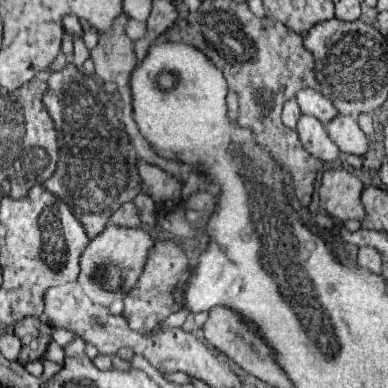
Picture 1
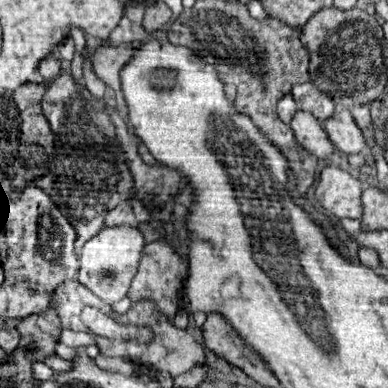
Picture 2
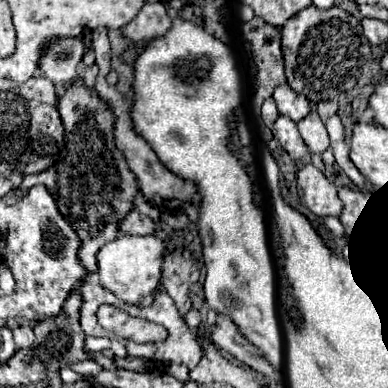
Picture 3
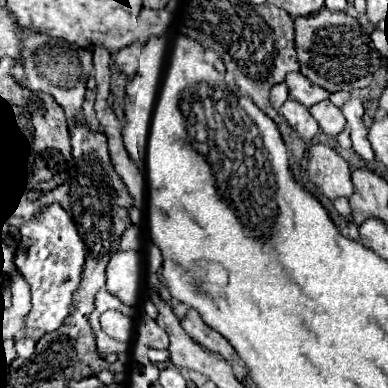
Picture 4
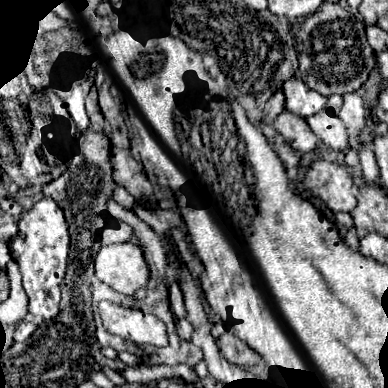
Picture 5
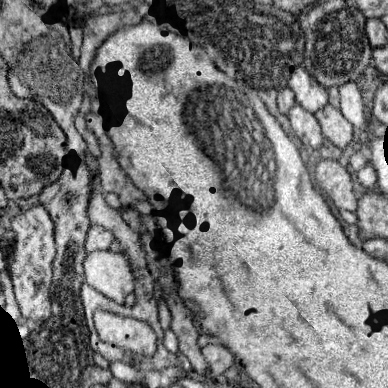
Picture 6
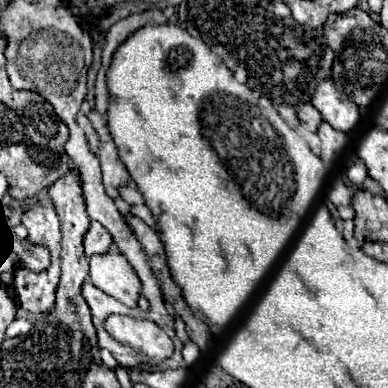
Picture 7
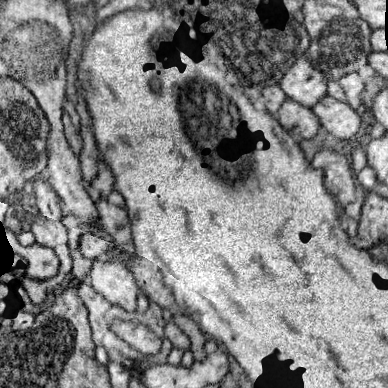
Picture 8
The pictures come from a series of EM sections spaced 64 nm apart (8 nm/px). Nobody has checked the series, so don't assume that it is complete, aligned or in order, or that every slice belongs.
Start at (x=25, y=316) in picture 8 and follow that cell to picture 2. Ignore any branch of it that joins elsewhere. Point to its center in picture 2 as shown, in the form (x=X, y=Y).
(x=10, y=339)

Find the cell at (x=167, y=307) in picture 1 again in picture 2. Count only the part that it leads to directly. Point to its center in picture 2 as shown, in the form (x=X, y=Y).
(x=162, y=274)

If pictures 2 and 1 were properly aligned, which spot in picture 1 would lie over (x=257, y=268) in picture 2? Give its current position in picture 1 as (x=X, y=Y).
(x=260, y=272)

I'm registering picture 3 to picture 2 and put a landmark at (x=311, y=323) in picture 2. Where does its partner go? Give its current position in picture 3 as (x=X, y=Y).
(x=290, y=317)

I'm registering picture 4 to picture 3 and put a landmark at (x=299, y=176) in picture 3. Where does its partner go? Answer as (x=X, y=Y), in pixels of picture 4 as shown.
(x=307, y=157)

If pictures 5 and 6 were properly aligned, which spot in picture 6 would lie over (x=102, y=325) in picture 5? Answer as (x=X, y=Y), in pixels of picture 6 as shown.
(x=93, y=333)

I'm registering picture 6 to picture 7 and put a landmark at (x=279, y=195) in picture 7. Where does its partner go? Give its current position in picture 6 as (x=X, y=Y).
(x=257, y=177)

